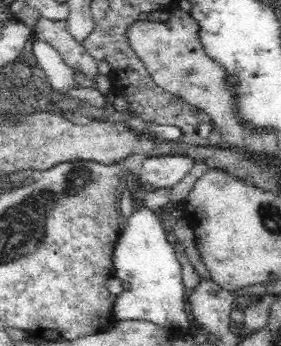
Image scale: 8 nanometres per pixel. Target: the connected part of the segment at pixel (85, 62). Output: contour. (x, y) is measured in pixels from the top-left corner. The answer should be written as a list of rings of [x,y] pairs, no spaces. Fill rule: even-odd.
[[[39,18],[34,28],[35,40],[44,41],[54,47],[74,75],[82,74],[95,81],[100,75],[97,68],[98,61],[86,53],[81,43],[70,35],[67,25],[68,23],[64,21]]]

